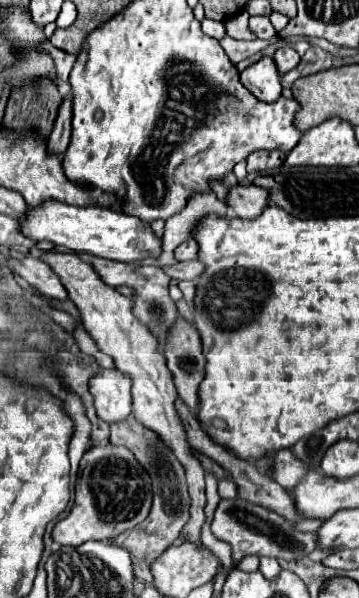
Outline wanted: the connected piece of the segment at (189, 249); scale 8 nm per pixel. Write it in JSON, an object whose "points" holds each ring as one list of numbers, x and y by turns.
{"points":[[193,239,183,241,177,249,175,249,175,259,177,261,191,261,197,257,197,243]]}

